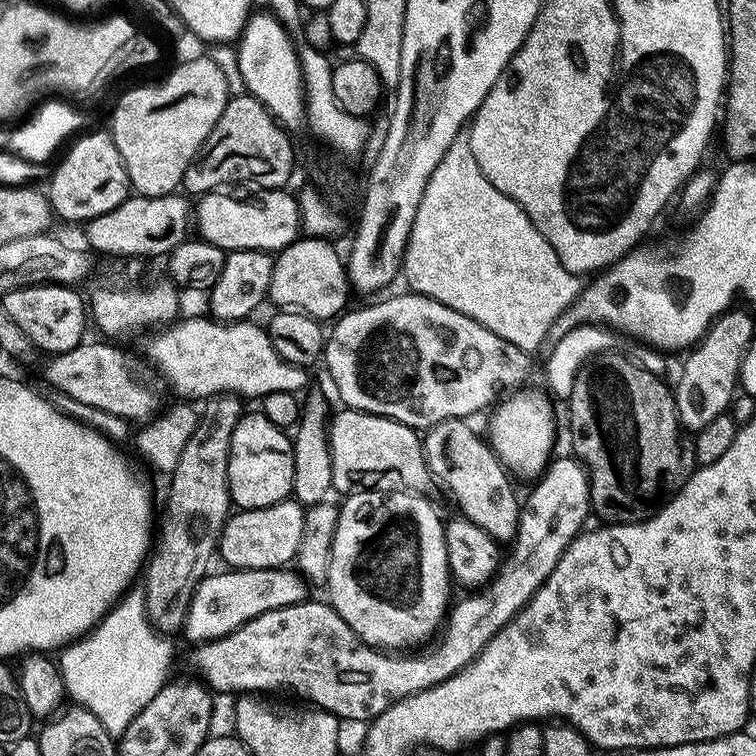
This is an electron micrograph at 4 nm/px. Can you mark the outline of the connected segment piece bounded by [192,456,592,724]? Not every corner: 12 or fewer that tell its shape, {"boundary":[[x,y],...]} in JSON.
{"boundary":[[555,459],[513,554],[436,652],[375,649],[331,603],[199,645],[216,694],[290,688],[344,722],[448,681],[536,596],[592,516]]}

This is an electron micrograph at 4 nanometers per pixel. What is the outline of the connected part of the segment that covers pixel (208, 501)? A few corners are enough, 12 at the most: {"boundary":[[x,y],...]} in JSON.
{"boundary":[[213,397],[172,473],[148,621],[181,633],[232,516],[239,397]]}

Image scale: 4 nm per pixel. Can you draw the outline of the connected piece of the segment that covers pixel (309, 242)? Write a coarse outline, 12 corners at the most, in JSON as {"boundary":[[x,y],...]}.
{"boundary":[[327,239],[275,257],[277,309],[332,322],[354,289]]}

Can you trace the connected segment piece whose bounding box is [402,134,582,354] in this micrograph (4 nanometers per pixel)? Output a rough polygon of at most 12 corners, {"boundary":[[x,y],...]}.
{"boundary":[[471,139],[426,186],[415,295],[536,354],[576,303]]}

